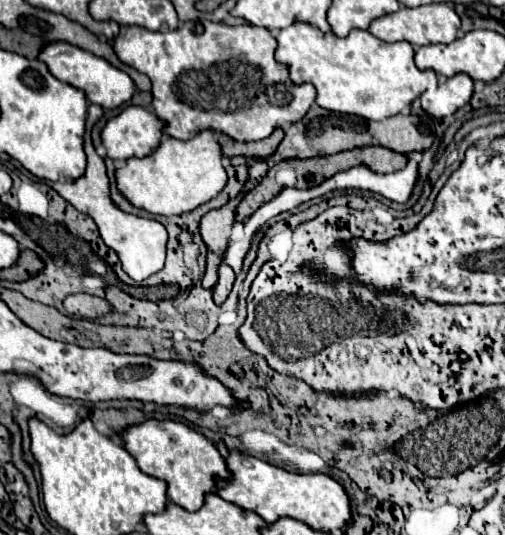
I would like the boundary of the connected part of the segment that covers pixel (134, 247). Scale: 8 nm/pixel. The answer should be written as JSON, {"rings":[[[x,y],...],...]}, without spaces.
{"rings":[[[88,147],[88,157],[86,157],[86,171],[78,179],[68,179],[68,181],[46,181],[54,191],[58,191],[72,207],[76,207],[80,213],[86,213],[94,219],[98,225],[98,233],[102,241],[116,251],[122,269],[136,281],[144,281],[146,277],[158,273],[164,267],[164,255],[166,255],[166,239],[168,233],[164,231],[164,225],[154,221],[154,219],[142,219],[136,215],[128,215],[114,207],[114,203],[108,197],[108,177],[106,177],[106,167],[104,159],[94,151],[94,147]]]}

